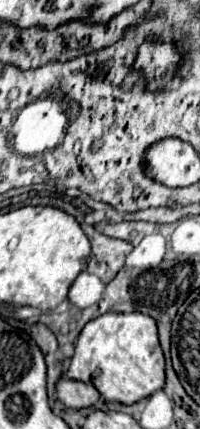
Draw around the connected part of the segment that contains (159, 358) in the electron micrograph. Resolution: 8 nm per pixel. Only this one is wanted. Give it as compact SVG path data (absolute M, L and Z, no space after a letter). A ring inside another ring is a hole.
M104 313L98 319L86 323L72 357L68 377L84 383L94 383L106 401L118 401L132 405L150 397L164 387L164 353L158 341L158 327L150 315L144 313ZM102 369L100 377L92 379L92 371Z

